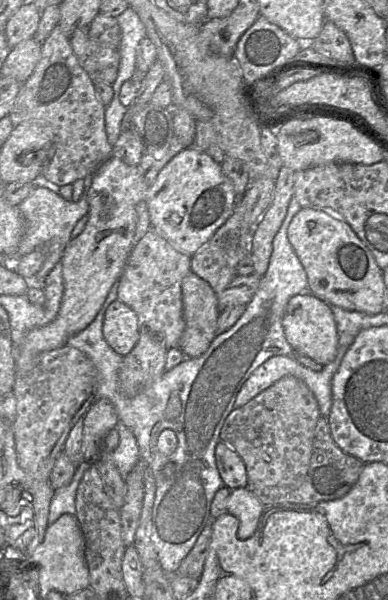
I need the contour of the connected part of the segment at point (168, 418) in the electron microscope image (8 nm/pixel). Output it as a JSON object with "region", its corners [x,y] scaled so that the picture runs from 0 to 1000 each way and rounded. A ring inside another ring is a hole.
{"region":[[[755,327],[747,333],[740,357],[735,360],[735,365],[716,383],[714,390],[709,392],[704,398],[704,418],[698,423],[696,437],[693,437],[693,445],[686,453],[686,457],[673,463],[668,480],[662,487],[657,488],[655,495],[649,497],[647,503],[634,510],[634,515],[621,527],[621,530],[585,552],[562,557],[552,567],[546,568],[541,578],[536,583],[523,588],[518,593],[497,598],[485,598],[479,597],[469,605],[464,605],[459,610],[446,613],[438,618],[428,618],[418,623],[418,627],[384,647],[379,648],[369,657],[353,658],[345,663],[330,663],[325,662],[307,642],[307,630],[304,630],[304,622],[307,615],[317,605],[320,595],[299,588],[273,570],[265,560],[265,537],[268,537],[268,527],[273,522],[276,513],[281,508],[304,500],[304,475],[307,475],[307,467],[294,472],[289,477],[268,507],[263,508],[255,522],[250,523],[247,530],[242,535],[216,550],[209,553],[183,560],[170,575],[186,577],[191,580],[204,582],[209,587],[214,587],[242,607],[245,615],[247,615],[247,640],[245,640],[245,667],[247,665],[276,665],[281,667],[307,695],[307,702],[314,703],[322,710],[327,710],[345,723],[353,742],[358,747],[358,763],[366,768],[374,768],[379,773],[379,778],[392,785],[392,790],[399,797],[399,805],[402,805],[402,817],[399,817],[399,830],[397,830],[397,838],[392,845],[392,858],[389,858],[389,870],[392,870],[392,878],[389,878],[389,902],[397,907],[397,912],[405,920],[405,928],[410,933],[410,938],[415,942],[415,947],[430,958],[446,958],[454,955],[459,945],[464,943],[466,937],[474,933],[474,930],[487,923],[487,920],[495,917],[500,912],[503,903],[508,902],[513,892],[523,885],[526,878],[536,872],[541,862],[544,862],[544,838],[546,833],[557,823],[557,820],[580,812],[575,800],[570,798],[570,793],[564,790],[564,785],[557,777],[557,767],[554,767],[554,748],[559,740],[570,735],[567,733],[567,720],[572,715],[572,710],[588,695],[588,692],[606,682],[603,680],[603,672],[608,667],[608,662],[621,650],[624,643],[629,638],[639,633],[639,630],[649,625],[649,622],[668,612],[673,610],[680,603],[686,603],[691,598],[709,595],[709,593],[758,593],[760,587],[750,575],[742,572],[737,567],[735,557],[732,557],[732,548],[727,542],[727,533],[729,527],[735,522],[737,510],[745,503],[745,500],[768,490],[778,488],[791,488],[794,485],[794,467],[791,467],[791,457],[789,452],[776,440],[771,430],[765,428],[760,418],[755,417],[742,395],[740,395],[740,382],[745,378],[745,373],[750,372],[750,367],[760,360],[760,357],[776,348],[773,340],[763,333],[763,330]],[[423,717],[441,717],[451,722],[454,730],[456,730],[456,743],[451,752],[438,758],[438,760],[418,760],[412,758],[405,750],[402,750],[402,740],[407,735],[407,730],[412,723]]]}

